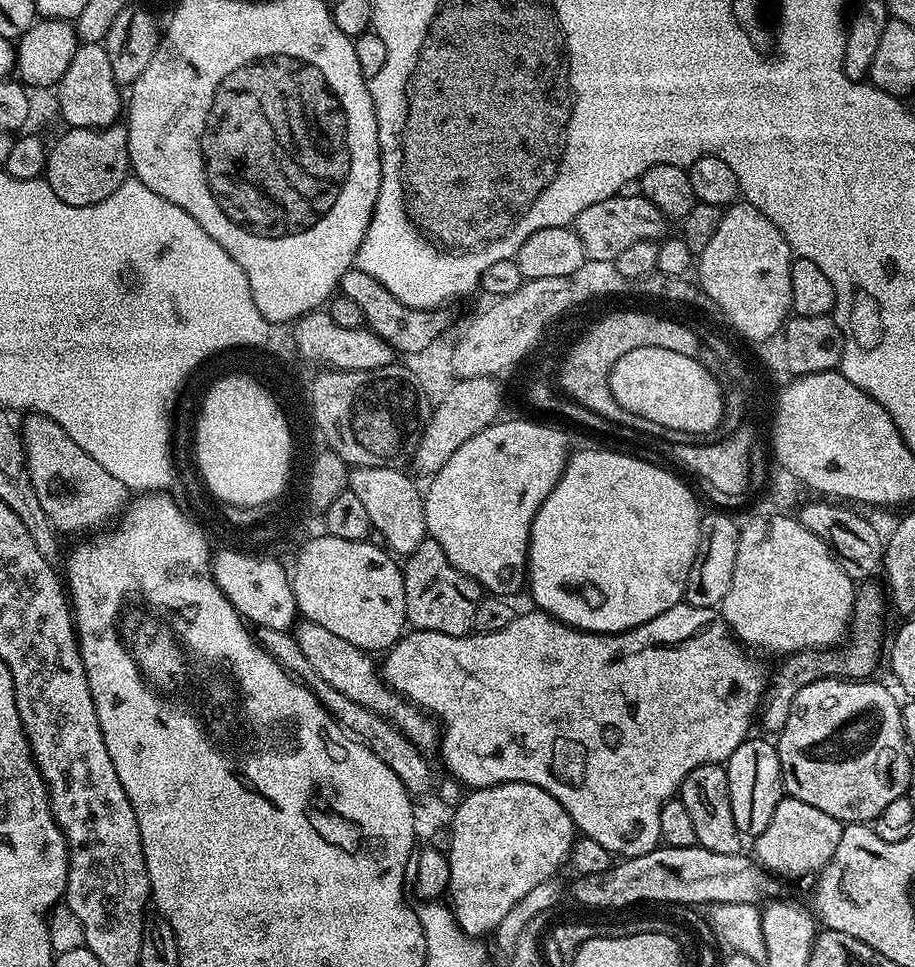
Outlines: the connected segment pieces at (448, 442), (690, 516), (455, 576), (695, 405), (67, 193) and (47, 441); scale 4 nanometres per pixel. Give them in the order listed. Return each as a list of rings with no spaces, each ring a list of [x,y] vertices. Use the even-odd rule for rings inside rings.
[[[495,376],[457,379],[450,394],[446,395],[440,405],[431,409],[432,417],[429,418],[424,433],[419,433],[416,447],[411,453],[413,466],[418,471],[425,472],[425,477],[431,478],[438,470],[442,470],[442,466],[450,462],[450,454],[454,454],[462,442],[470,442],[474,434],[486,430],[501,419],[504,388],[500,382]]]
[[[584,448],[581,452],[573,451],[568,458],[568,465],[560,475],[560,481],[550,490],[546,502],[538,510],[532,523],[530,538],[528,539],[528,567],[526,569],[526,588],[532,591],[532,600],[539,611],[546,615],[569,624],[572,628],[580,628],[584,632],[598,634],[618,634],[629,632],[646,622],[650,618],[658,618],[666,610],[681,603],[686,590],[686,578],[690,574],[690,566],[694,562],[694,554],[698,546],[698,530],[702,508],[696,505],[692,492],[672,472],[651,464],[648,460],[639,460],[636,456],[627,456],[624,452],[611,452],[608,448]]]
[[[425,538],[418,550],[411,552],[403,561],[402,571],[407,623],[415,631],[430,630],[451,636],[467,636],[473,631],[474,610],[478,610],[482,589],[475,580],[454,567],[450,558],[446,558],[446,550],[442,550],[436,540]]]
[[[646,346],[630,350],[630,354],[622,354],[612,361],[608,385],[621,406],[642,418],[650,418],[650,422],[658,422],[658,426],[666,426],[670,430],[692,428],[692,432],[710,432],[720,426],[725,415],[726,396],[722,390],[720,393],[719,382],[704,368],[707,367],[701,361],[686,358],[686,354],[674,354],[674,350],[658,346]]]
[[[123,123],[111,124],[108,128],[68,128],[48,150],[48,165],[44,168],[43,179],[47,180],[50,190],[70,206],[90,206],[110,198],[122,182],[129,179],[128,130]]]
[[[28,414],[23,418],[24,425],[20,424],[18,431],[23,441],[30,482],[57,533],[95,533],[100,530],[95,528],[111,525],[128,507],[130,490],[126,485],[118,482],[110,470],[94,462],[94,458],[90,458],[90,454],[86,454],[86,450],[82,450],[82,446],[58,426],[58,422],[39,414]]]

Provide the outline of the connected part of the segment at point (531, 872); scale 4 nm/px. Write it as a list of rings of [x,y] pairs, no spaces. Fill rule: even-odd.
[[[510,782],[509,784],[495,784],[489,788],[473,788],[461,799],[459,804],[455,805],[453,812],[456,812],[452,816],[452,822],[450,822],[453,842],[446,854],[450,862],[450,882],[446,896],[450,901],[451,912],[456,918],[457,926],[464,931],[465,935],[473,938],[484,938],[487,932],[488,935],[495,933],[496,928],[502,922],[502,918],[506,918],[507,912],[512,909],[514,902],[518,902],[518,898],[522,898],[529,890],[534,890],[534,886],[553,879],[559,873],[556,871],[563,864],[565,867],[566,861],[572,854],[572,843],[578,839],[576,823],[570,818],[570,814],[566,814],[562,802],[558,802],[558,798],[554,798],[546,790],[526,782]]]

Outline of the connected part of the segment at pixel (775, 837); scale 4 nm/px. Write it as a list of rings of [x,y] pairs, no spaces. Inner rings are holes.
[[[785,795],[784,799],[778,802],[778,810],[774,810],[766,830],[762,830],[762,834],[755,837],[754,859],[764,867],[765,872],[776,878],[811,877],[819,873],[820,869],[826,866],[826,862],[830,862],[834,850],[838,850],[838,842],[843,833],[844,824],[841,821],[830,818],[830,814],[825,814],[807,802]]]

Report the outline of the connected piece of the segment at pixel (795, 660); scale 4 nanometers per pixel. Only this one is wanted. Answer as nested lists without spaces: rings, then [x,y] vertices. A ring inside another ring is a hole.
[[[864,582],[857,587],[852,622],[846,637],[847,642],[826,648],[807,648],[805,652],[794,652],[783,657],[784,660],[771,673],[768,687],[764,693],[762,707],[758,713],[758,724],[768,734],[778,734],[786,726],[790,706],[798,698],[802,686],[810,686],[819,680],[867,680],[873,675],[876,663],[880,660],[880,643],[884,640],[884,608],[886,612],[886,592],[879,583]]]

